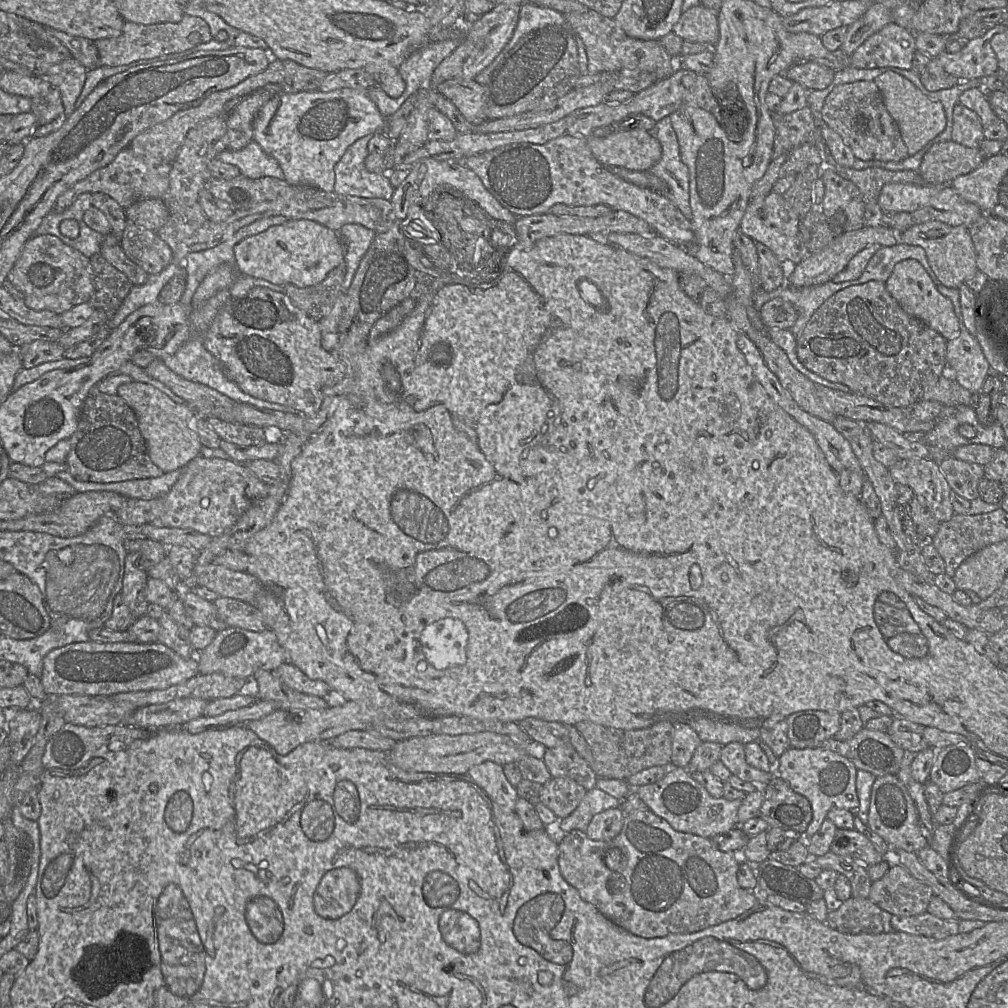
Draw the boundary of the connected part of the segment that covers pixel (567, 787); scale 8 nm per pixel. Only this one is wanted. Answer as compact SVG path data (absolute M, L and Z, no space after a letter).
M552 777L543 784L538 801L563 819L577 808L586 793L583 786L569 777Z

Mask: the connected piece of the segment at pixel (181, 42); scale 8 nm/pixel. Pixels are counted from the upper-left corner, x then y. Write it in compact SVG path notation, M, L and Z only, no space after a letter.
M184 14L178 23L143 25L125 21L120 35L97 39L93 43L98 51L99 66L114 67L140 59L152 59L161 55L183 52L210 40L208 24L201 18Z

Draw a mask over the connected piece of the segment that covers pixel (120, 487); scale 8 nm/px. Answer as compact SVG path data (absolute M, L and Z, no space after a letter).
M183 468L164 473L159 477L134 479L113 483L84 482L75 479L66 472L58 472L55 476L70 484L77 493L91 491L115 492L128 499L149 500L164 496L179 479Z

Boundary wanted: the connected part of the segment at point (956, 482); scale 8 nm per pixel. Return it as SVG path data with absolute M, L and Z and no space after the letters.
M948 457L939 466L953 491L969 501L979 497L979 483L985 477L982 465Z

